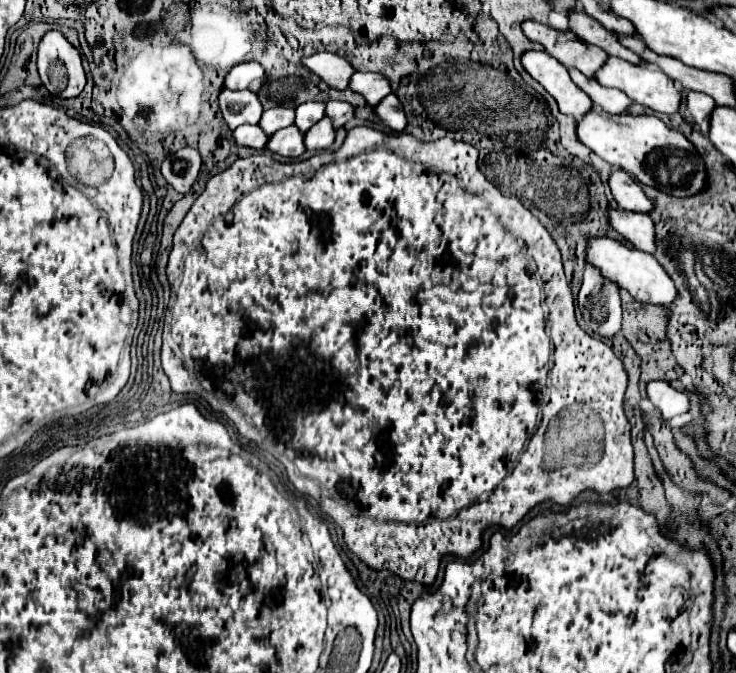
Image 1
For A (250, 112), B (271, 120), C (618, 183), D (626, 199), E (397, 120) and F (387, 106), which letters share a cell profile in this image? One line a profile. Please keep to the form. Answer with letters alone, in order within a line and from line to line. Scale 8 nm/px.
A
B
C D
E F

